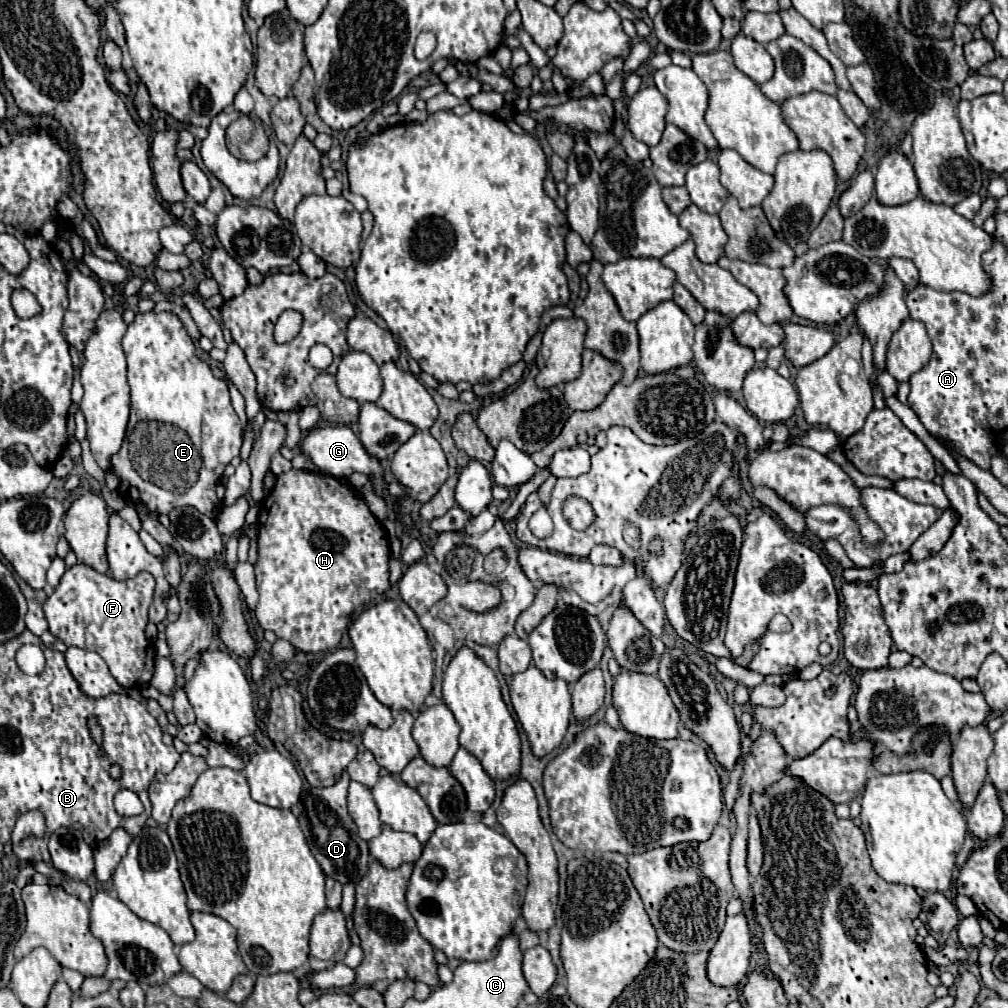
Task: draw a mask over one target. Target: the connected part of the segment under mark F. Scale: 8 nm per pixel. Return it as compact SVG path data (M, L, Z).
M76 563L60 579L60 585L54 589L54 593L46 599L46 619L50 623L50 633L62 639L68 647L76 645L82 649L94 649L110 667L112 677L124 687L124 689L136 689L146 685L152 679L154 673L154 645L146 639L144 629L148 623L148 607L152 603L154 595L154 577L150 573L140 573L128 581L118 581L114 577L108 577L104 573L94 571L92 567L86 567L84 563Z

